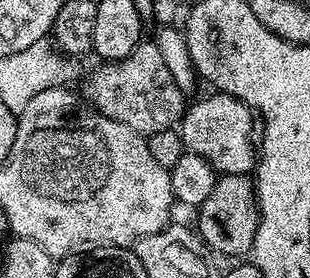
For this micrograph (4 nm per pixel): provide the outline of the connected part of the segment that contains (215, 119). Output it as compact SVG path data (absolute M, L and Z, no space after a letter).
M212 92L212 97L203 97L196 105L188 104L177 126L184 150L188 153L196 153L205 158L211 164L216 174L241 175L250 174L257 164L257 145L251 142L251 117L253 110L244 101L237 99L228 93Z

